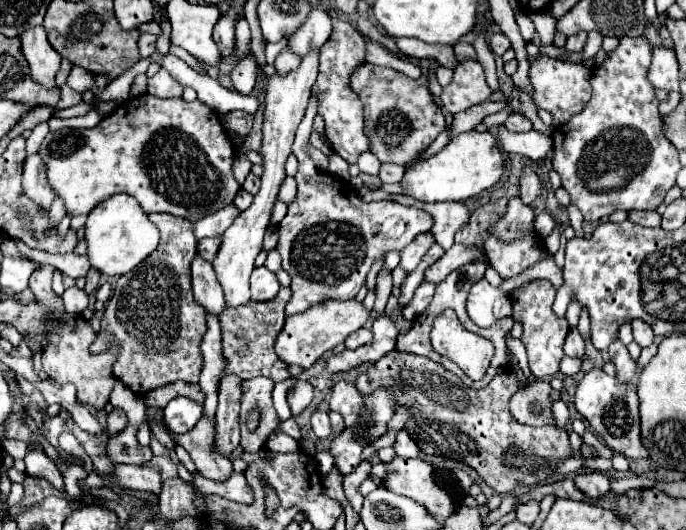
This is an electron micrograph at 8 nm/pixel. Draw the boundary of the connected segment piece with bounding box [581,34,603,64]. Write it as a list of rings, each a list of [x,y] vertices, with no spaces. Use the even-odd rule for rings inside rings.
[[[589,34],[589,40],[587,40],[587,44],[585,44],[583,52],[581,52],[581,64],[585,64],[587,60],[591,60],[599,52],[601,42],[603,42],[601,34]]]

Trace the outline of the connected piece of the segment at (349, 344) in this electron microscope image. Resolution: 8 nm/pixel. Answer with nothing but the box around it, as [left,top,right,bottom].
[345,328,371,350]

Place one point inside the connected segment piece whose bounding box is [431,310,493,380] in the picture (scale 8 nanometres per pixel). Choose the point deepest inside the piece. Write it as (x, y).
(472, 354)

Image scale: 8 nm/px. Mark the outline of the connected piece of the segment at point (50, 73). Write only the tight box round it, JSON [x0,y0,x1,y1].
[19,26,61,88]

